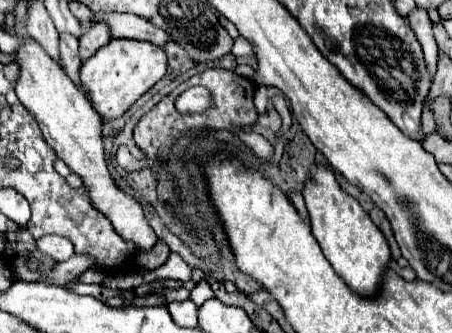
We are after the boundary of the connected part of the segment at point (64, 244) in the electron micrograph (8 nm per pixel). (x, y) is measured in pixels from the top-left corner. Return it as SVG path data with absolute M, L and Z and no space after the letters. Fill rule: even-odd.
M47 235L37 241L37 249L53 261L67 261L73 255L73 243L59 235Z

